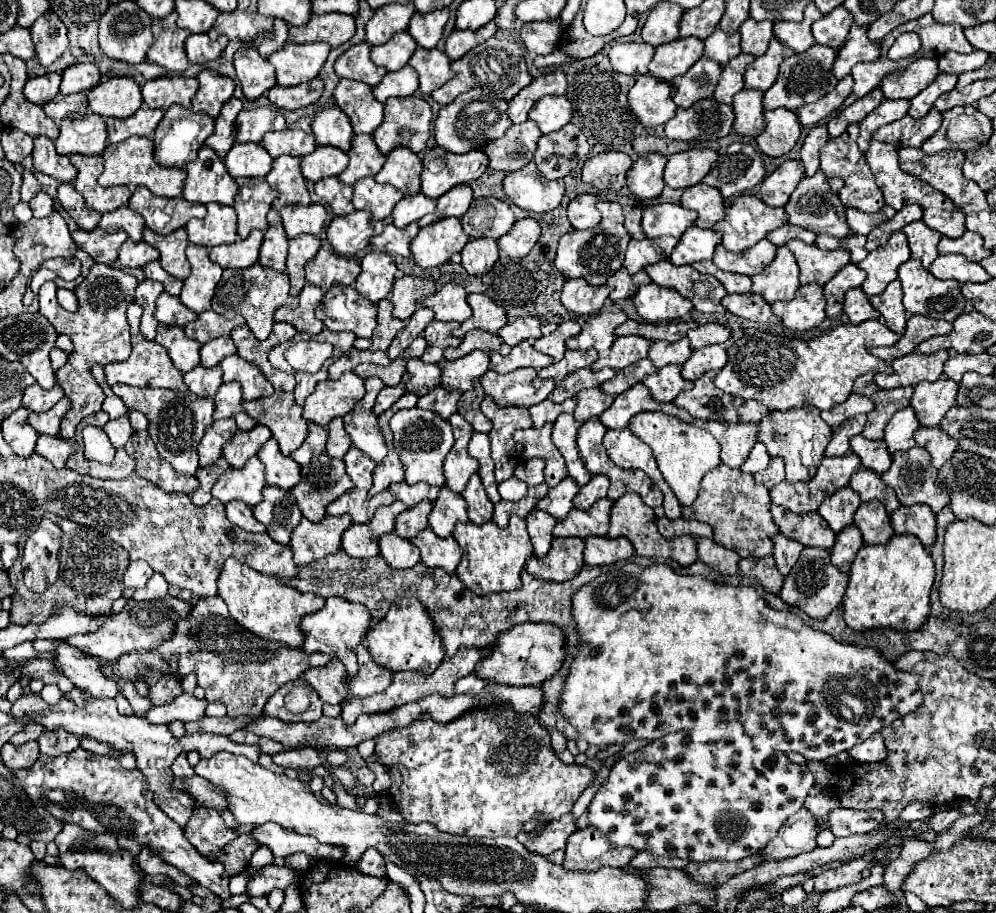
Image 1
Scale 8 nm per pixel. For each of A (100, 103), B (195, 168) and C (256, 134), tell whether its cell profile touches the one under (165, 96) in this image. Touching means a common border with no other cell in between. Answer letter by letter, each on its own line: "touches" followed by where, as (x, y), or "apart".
A: touches (141, 93)
B: apart
C: apart

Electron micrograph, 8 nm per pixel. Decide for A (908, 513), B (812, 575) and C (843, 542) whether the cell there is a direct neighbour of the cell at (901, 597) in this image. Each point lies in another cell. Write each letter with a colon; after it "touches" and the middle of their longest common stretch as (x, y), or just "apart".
A: touches (916, 536)
B: touches (845, 588)
C: touches (855, 557)

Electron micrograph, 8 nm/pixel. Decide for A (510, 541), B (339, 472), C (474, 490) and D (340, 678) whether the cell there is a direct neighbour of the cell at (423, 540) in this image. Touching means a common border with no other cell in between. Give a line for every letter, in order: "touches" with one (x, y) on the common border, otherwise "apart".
A: touches (461, 551)
B: apart
C: apart
D: apart

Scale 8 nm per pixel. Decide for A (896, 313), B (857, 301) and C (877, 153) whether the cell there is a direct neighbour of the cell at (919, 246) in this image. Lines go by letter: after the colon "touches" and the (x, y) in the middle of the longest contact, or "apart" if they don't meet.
A: apart
B: apart
C: touches (931, 227)

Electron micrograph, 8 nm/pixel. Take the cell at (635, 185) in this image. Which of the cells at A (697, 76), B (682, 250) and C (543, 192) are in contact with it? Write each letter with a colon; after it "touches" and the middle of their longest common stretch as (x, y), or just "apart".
A: apart
B: apart
C: apart

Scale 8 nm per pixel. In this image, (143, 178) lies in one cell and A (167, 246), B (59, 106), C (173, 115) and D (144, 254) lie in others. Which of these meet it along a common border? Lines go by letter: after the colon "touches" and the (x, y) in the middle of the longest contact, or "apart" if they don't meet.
A: apart
B: apart
C: touches (163, 164)
D: apart

